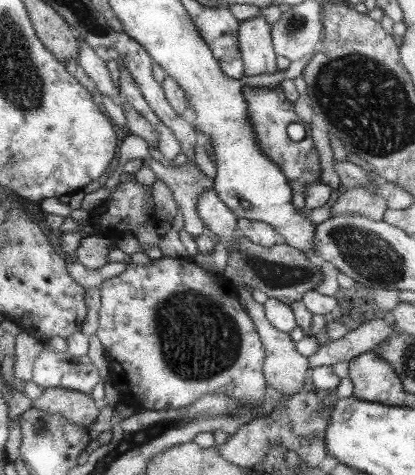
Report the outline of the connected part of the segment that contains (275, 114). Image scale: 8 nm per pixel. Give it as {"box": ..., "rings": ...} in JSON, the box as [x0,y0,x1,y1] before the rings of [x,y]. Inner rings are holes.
{"box":[242,87,320,208],"rings":[[[248,87],[247,91],[242,91],[242,94],[244,94],[245,103],[248,104],[246,110],[248,110],[249,127],[253,128],[253,136],[254,139],[256,139],[257,146],[260,147],[260,150],[264,152],[264,154],[268,156],[270,160],[273,160],[273,162],[276,163],[279,168],[281,168],[281,171],[286,177],[286,181],[289,183],[289,187],[292,189],[293,206],[296,208],[304,208],[305,188],[308,187],[310,183],[320,181],[318,180],[320,169],[318,169],[318,167],[306,167],[306,157],[310,157],[310,155],[314,153],[314,147],[312,147],[312,139],[310,139],[310,128],[308,124],[304,124],[299,117],[294,115],[294,111],[292,111],[292,102],[286,103],[284,95],[282,95],[278,89],[259,87],[258,93],[254,93],[254,91]],[[288,123],[304,124],[305,134],[301,140],[292,141],[290,138],[288,138],[286,135],[286,125],[288,125]]]}

